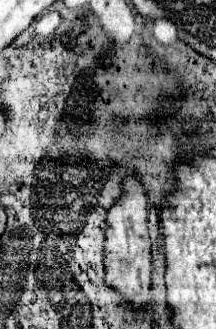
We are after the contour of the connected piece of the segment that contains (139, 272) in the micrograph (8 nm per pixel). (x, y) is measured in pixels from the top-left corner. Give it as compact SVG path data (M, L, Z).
M128 173L124 177L124 195L114 203L114 207L108 211L106 217L108 229L106 229L106 237L104 237L104 263L106 263L106 283L116 289L128 303L132 309L138 307L136 313L140 313L142 307L146 307L146 301L150 299L150 233L148 233L148 197L146 191L140 183L140 179L136 179L136 175Z

